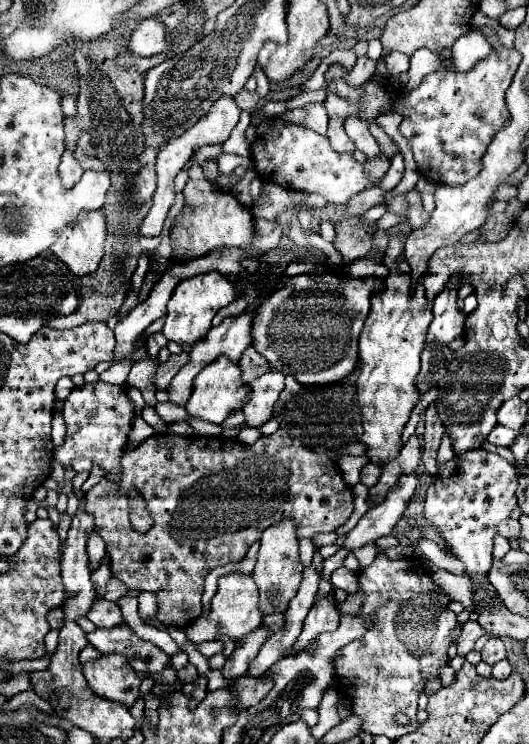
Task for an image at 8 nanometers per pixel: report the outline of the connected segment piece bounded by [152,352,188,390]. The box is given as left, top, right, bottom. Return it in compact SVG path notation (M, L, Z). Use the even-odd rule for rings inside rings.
M180 352L180 354L172 354L170 360L166 364L160 364L152 382L154 382L154 388L156 390L166 390L170 380L174 378L174 374L182 368L182 364L188 362L188 352Z

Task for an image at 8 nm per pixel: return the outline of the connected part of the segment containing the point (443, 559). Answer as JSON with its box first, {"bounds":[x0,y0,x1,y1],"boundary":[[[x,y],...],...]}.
{"bounds":[412,539,468,575],"boundary":[[[422,539],[416,544],[412,543],[412,547],[414,549],[418,547],[422,554],[436,566],[446,569],[455,575],[468,575],[466,574],[466,569],[464,568],[463,563],[454,555],[441,550],[435,542]]]}

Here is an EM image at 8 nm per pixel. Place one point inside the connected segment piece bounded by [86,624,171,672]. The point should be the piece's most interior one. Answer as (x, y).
(144, 656)

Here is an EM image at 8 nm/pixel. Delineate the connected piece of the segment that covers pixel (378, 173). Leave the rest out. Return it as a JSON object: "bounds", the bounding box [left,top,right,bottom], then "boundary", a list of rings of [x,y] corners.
{"bounds":[364,154,390,180],"boundary":[[[382,154],[378,158],[368,158],[364,164],[364,172],[368,172],[368,176],[372,176],[372,180],[380,180],[388,168],[390,168],[390,160],[386,154]]]}

